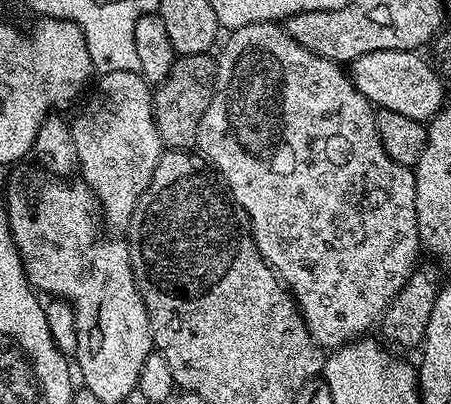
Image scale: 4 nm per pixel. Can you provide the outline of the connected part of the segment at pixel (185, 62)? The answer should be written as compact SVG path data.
M213 54L178 55L172 67L172 73L163 83L157 84L154 91L156 118L162 132L162 142L170 149L190 149L195 146L198 130L204 121L204 113L208 113L208 105L214 96L214 84L218 81L218 65Z

